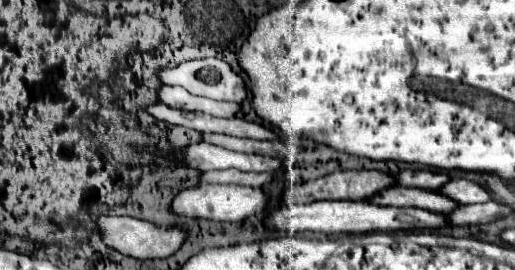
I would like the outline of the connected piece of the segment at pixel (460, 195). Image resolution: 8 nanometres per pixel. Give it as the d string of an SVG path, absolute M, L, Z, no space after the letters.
M451 179L447 185L441 187L441 191L451 199L455 199L459 205L485 203L491 199L491 191L471 179Z

